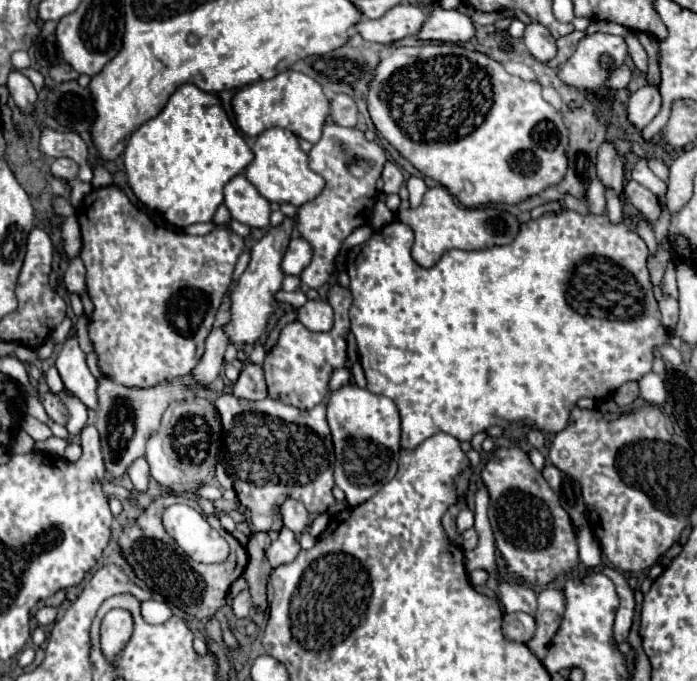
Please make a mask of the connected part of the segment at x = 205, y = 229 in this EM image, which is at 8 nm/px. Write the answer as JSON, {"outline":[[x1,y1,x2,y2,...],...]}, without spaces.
{"outline":[[212,222,209,223,200,223,193,224,183,229,183,231,187,234,193,236,205,236,208,232,211,232,215,228]]}

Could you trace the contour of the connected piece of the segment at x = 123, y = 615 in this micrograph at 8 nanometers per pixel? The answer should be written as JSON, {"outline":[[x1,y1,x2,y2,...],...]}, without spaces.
{"outline":[[110,610,102,620,102,648,108,656,118,654,132,636,132,616,126,610]]}

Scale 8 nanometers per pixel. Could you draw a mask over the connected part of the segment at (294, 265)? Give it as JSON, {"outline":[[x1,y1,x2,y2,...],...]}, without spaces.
{"outline":[[292,238,290,246,282,258,284,274,298,276,312,260,312,246,304,238]]}

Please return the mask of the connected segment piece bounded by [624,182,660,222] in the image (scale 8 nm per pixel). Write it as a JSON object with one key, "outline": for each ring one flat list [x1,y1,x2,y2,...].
{"outline":[[628,182,626,188,624,188,630,204,650,222,654,222,660,214,660,204,658,204,658,198,644,186,640,186,638,182]]}

